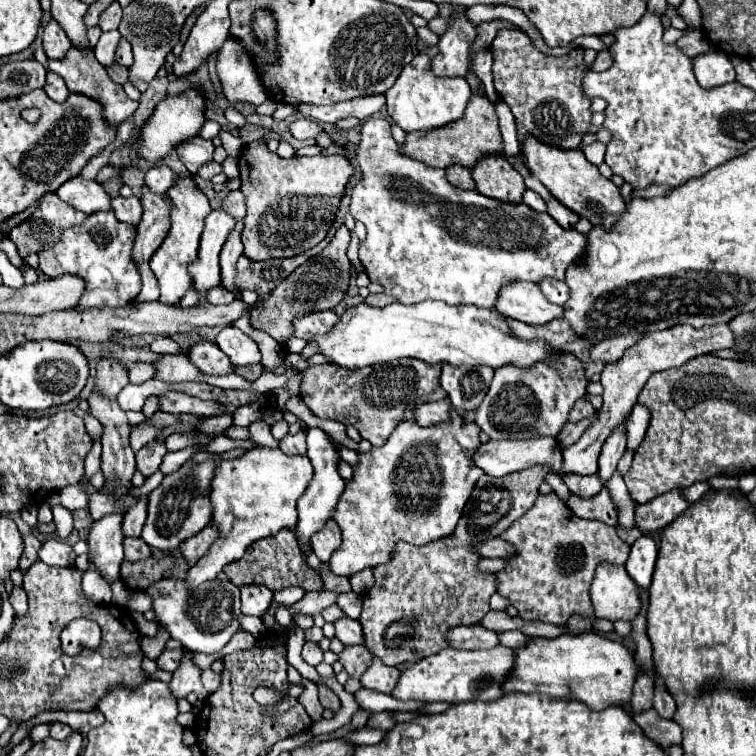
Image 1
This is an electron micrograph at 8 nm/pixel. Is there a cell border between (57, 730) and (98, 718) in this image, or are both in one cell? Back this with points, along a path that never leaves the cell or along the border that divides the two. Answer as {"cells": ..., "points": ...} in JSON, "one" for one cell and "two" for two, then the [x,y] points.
{"cells":"two","points":[[48,723],[59,721],[65,723],[66,725],[69,725],[72,730]]}

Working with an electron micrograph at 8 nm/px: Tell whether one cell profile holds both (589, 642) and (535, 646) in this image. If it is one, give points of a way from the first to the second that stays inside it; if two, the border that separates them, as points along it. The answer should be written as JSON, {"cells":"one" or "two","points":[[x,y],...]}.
{"cells":"one","points":[[552,646]]}

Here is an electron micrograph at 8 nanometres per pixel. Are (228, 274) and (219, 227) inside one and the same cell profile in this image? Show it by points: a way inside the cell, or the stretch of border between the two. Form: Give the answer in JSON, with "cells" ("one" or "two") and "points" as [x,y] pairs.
{"cells":"two","points":[[223,286],[219,256],[236,221]]}

